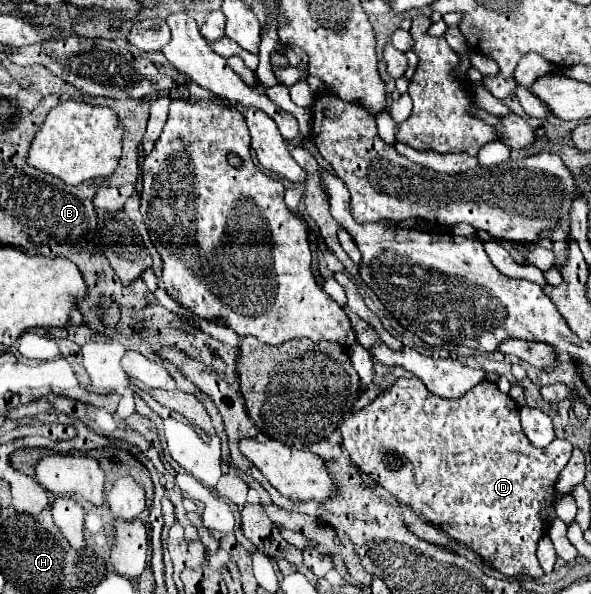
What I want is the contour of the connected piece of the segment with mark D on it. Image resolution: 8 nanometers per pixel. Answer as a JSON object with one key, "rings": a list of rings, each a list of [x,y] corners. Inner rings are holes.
{"rings":[[[417,378],[411,380],[397,380],[387,392],[383,392],[379,398],[375,398],[375,402],[371,402],[367,408],[355,412],[351,418],[347,418],[341,426],[339,426],[341,434],[343,434],[343,448],[349,452],[353,464],[367,476],[371,476],[371,480],[377,486],[383,486],[389,494],[393,494],[401,504],[411,506],[423,520],[439,526],[447,536],[451,536],[457,542],[467,544],[473,552],[477,552],[489,566],[497,568],[501,574],[505,576],[517,576],[517,574],[525,574],[531,578],[539,578],[543,576],[543,570],[537,562],[535,550],[537,550],[537,542],[539,538],[545,534],[543,522],[539,520],[539,510],[547,508],[553,504],[555,500],[555,482],[561,474],[561,470],[567,466],[569,458],[571,458],[571,442],[569,440],[555,440],[551,442],[547,448],[535,448],[529,438],[525,436],[525,432],[521,430],[521,422],[519,422],[519,406],[513,402],[513,398],[509,394],[503,394],[493,382],[483,380],[479,386],[471,388],[467,394],[463,394],[463,398],[451,400],[451,398],[439,398],[435,394],[431,394],[427,390],[427,386],[423,386],[423,382],[419,382]]]}

